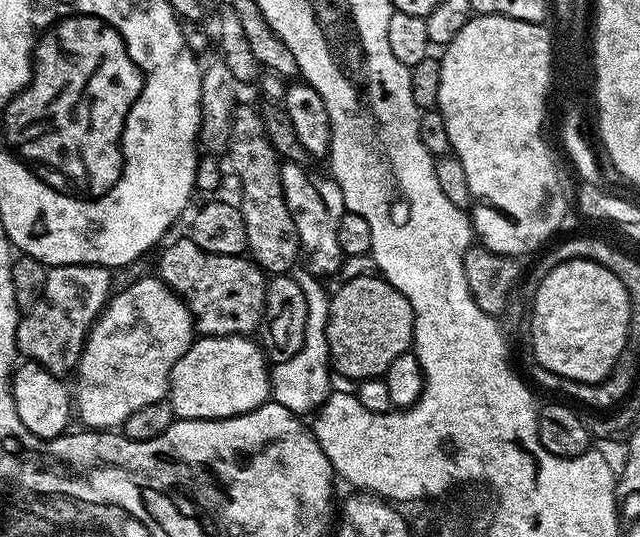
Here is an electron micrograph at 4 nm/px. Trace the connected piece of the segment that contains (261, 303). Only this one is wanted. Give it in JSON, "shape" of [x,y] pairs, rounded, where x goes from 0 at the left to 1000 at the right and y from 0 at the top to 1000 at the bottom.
{"shape":[[[284,438],[247,479],[244,514],[289,561],[294,579],[303,590],[303,611],[317,628],[383,628],[405,618],[416,581],[416,534],[419,516],[397,492],[389,477],[331,475],[313,460],[294,438]]]}

